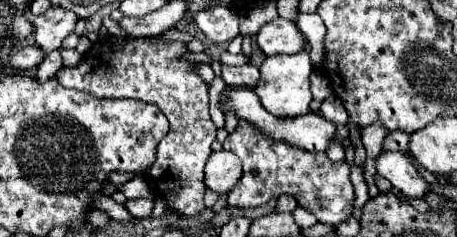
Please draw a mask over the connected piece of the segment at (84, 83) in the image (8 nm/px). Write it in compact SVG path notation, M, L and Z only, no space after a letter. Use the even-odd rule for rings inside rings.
M126 37L126 43L120 49L112 47L112 39L98 39L96 43L92 43L92 47L86 51L84 59L78 65L62 67L56 73L56 79L66 89L86 91L86 93L100 97L100 99L130 97L130 99L140 99L140 101L148 101L148 103L158 105L158 109L170 121L170 131L160 141L160 145L156 149L156 161L144 173L144 177L150 183L150 189L154 191L154 195L160 195L166 199L170 211L178 213L180 217L194 217L194 215L200 215L204 211L204 191L206 191L204 165L212 153L210 145L216 139L216 125L208 113L208 85L196 73L200 63L186 61L184 59L186 53L190 53L186 43L180 43L180 41L170 43L170 41L162 41L158 37L154 37L152 41L146 37Z

